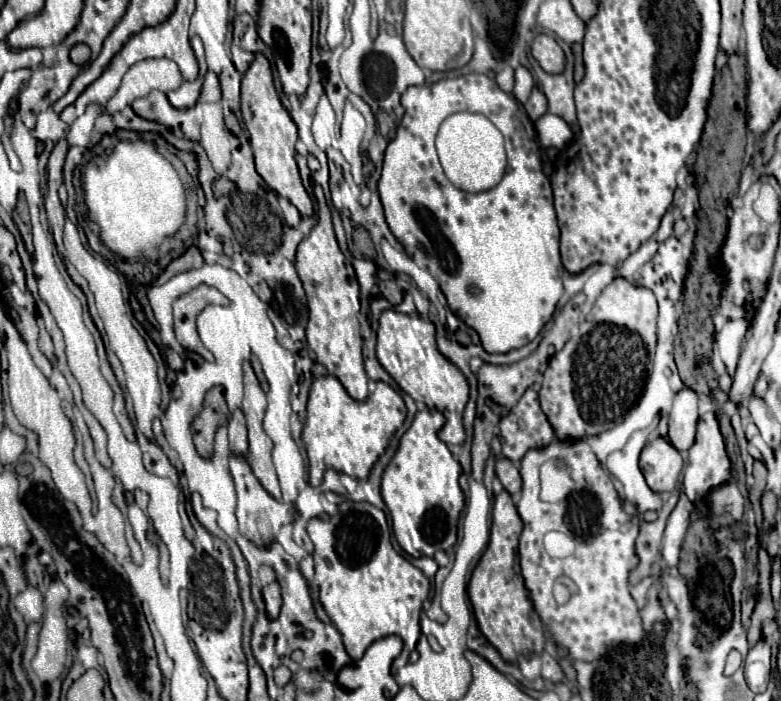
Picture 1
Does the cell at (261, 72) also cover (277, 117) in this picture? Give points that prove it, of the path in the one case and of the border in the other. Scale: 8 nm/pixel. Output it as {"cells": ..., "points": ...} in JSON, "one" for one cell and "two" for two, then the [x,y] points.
{"cells":"one","points":[[264,97]]}

